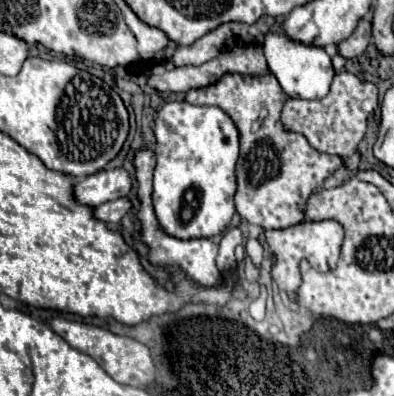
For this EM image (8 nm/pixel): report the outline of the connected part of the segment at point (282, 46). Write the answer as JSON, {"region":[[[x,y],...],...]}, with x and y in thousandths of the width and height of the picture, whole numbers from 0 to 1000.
{"region":[[[701,81],[675,86],[675,96],[665,106],[665,126],[670,126],[685,182],[706,197],[716,227],[736,247],[812,253],[838,232],[838,212],[843,212],[843,197],[853,182],[843,172],[838,141],[822,126],[812,126],[802,116],[772,116],[761,106],[741,106],[731,96],[721,96],[721,86],[701,86]]]}

